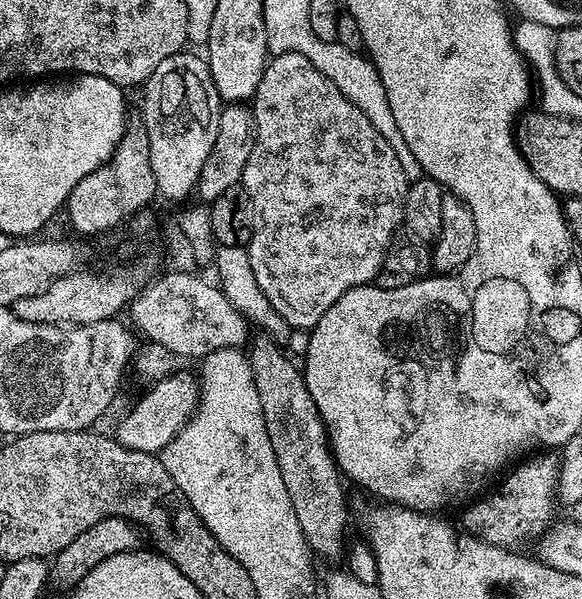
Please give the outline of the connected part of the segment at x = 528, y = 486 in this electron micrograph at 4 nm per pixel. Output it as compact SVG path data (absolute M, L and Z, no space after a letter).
M535 454L516 463L498 481L500 484L494 485L495 492L488 491L486 494L480 495L478 499L468 503L462 509L462 512L464 511L463 524L467 527L464 529L470 535L478 536L479 539L495 544L499 548L515 550L520 547L518 544L527 544L531 539L532 543L536 538L542 536L552 523L551 515L554 514L555 508L557 509L555 483L558 477L558 455Z

